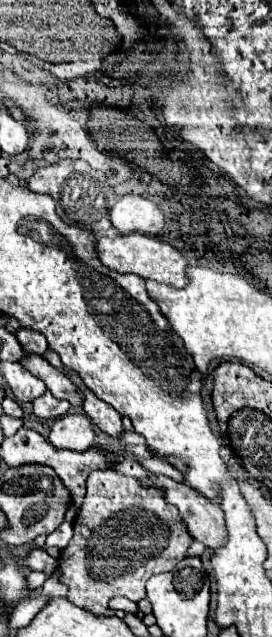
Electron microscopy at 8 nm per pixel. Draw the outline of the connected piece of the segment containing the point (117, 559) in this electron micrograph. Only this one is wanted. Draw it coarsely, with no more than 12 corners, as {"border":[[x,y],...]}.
{"border":[[94,470],[62,550],[68,600],[138,602],[192,538],[160,486]]}

